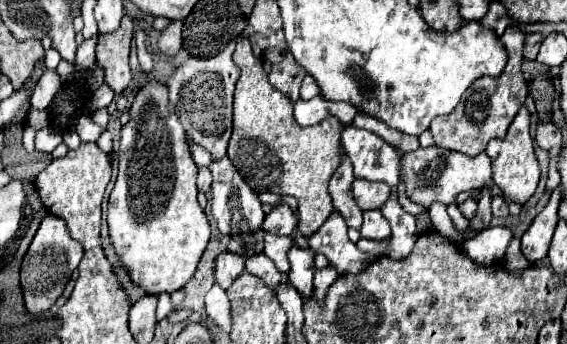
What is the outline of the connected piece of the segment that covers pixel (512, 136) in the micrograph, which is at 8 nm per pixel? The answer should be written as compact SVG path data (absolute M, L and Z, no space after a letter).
M525 106L519 108L517 116L513 118L505 140L493 140L487 144L487 156L493 160L493 182L503 190L505 200L513 200L519 204L525 204L539 182L539 164L533 152L533 140L529 134L529 122L531 122L531 114Z

